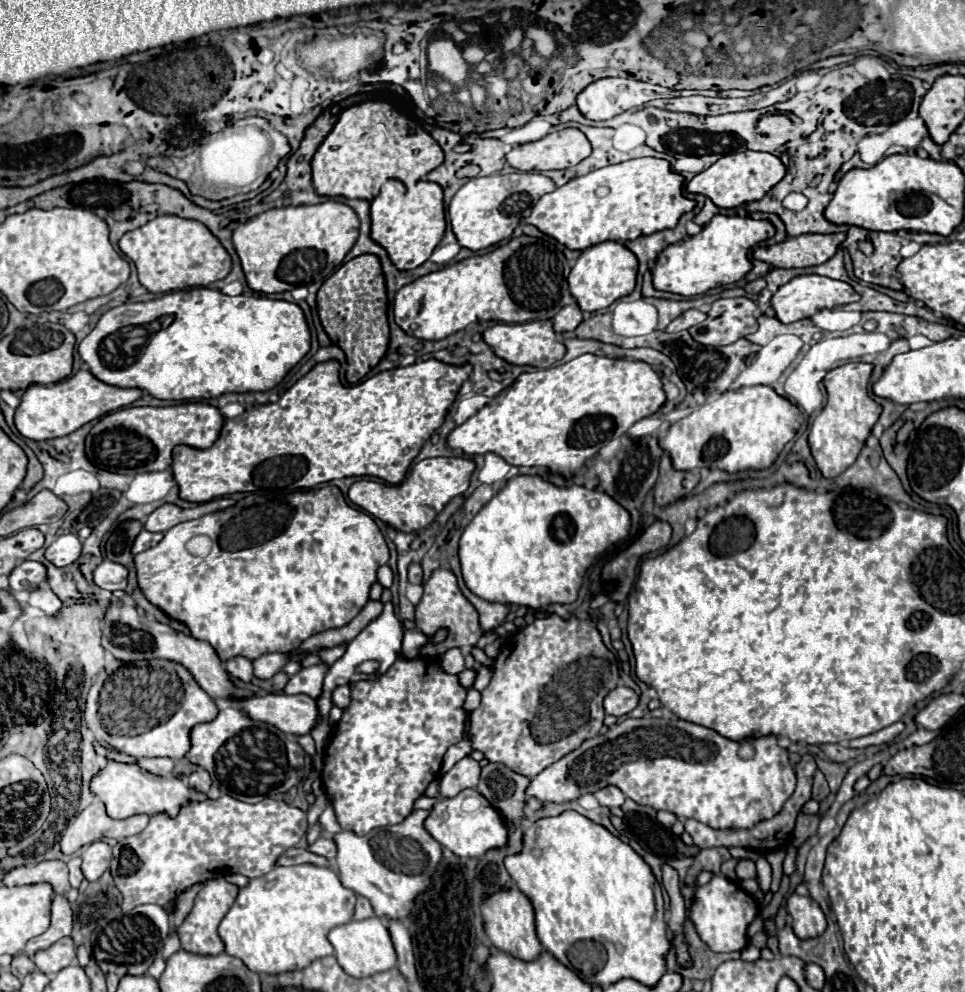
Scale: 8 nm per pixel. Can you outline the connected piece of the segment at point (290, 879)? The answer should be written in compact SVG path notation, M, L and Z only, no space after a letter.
M314 864L300 866L276 866L266 876L250 880L248 886L240 888L236 902L230 912L224 916L218 934L226 944L226 952L230 956L240 958L252 972L258 974L280 974L290 970L302 970L310 966L314 960L332 956L334 948L328 942L328 932L334 926L346 924L354 916L356 894L342 886L338 874L332 868L320 868Z

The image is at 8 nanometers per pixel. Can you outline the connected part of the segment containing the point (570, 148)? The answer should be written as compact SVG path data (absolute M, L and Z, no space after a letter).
M564 128L546 134L540 140L520 144L506 154L512 168L522 172L532 170L564 170L588 158L592 146L578 128Z

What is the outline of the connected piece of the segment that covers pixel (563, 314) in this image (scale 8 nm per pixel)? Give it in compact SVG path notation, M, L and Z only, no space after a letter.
M572 302L570 306L564 306L554 318L552 318L552 322L554 322L554 332L556 334L564 334L564 332L572 332L572 330L576 330L576 326L582 322L582 310L580 310L580 306L576 304L576 302Z

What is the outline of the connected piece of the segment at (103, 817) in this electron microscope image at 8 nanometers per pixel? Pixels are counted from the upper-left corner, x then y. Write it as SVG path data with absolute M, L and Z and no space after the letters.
M94 800L74 820L68 822L60 840L62 852L74 854L78 848L92 844L94 840L100 838L126 838L138 834L146 828L148 820L150 820L148 814L136 814L124 820L112 820L108 818L104 804L100 800Z

